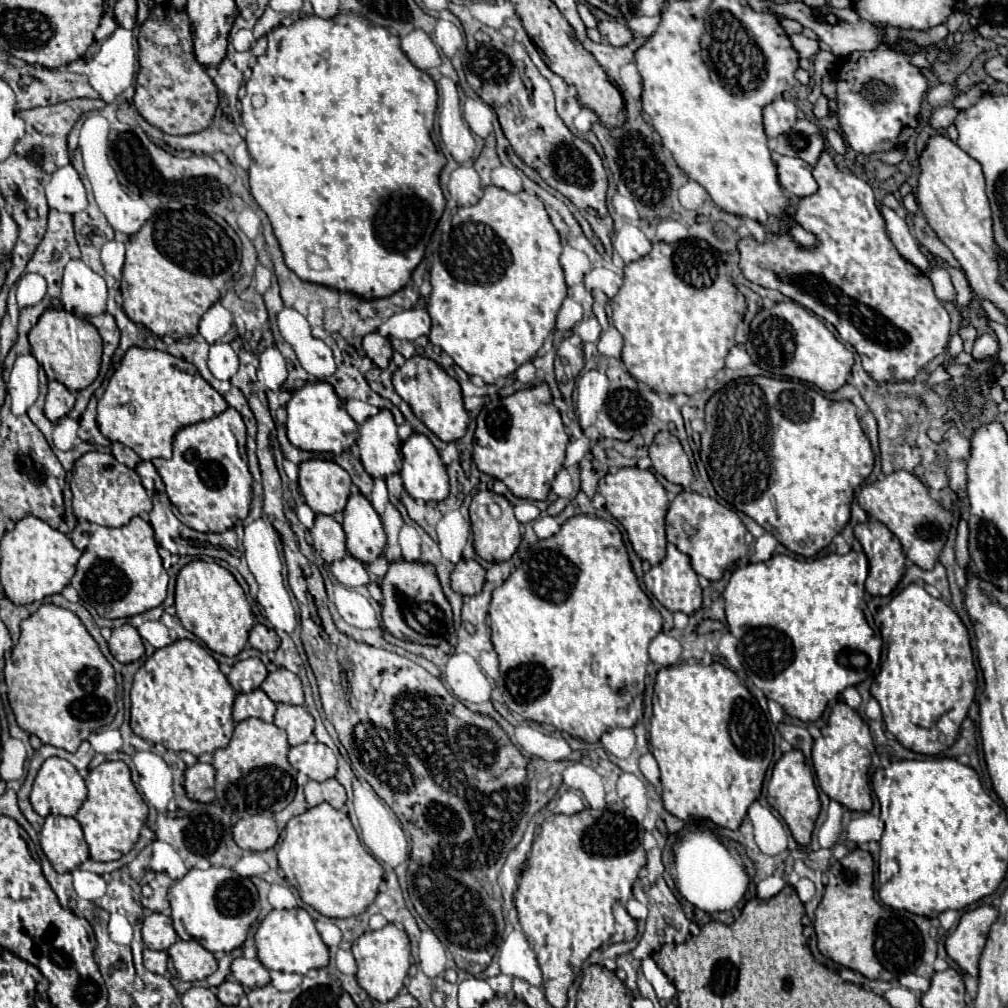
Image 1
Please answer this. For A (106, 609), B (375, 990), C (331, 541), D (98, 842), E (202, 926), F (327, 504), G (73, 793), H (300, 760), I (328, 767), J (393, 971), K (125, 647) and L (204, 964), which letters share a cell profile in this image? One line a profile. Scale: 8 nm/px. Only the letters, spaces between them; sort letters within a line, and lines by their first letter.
A
B J
C
D
E
F
G
H I
K
L

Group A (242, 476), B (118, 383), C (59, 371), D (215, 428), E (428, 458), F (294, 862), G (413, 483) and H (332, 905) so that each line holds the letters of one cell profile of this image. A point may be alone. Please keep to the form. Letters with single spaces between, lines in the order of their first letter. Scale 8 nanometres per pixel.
A D
B
C
E G
F H

